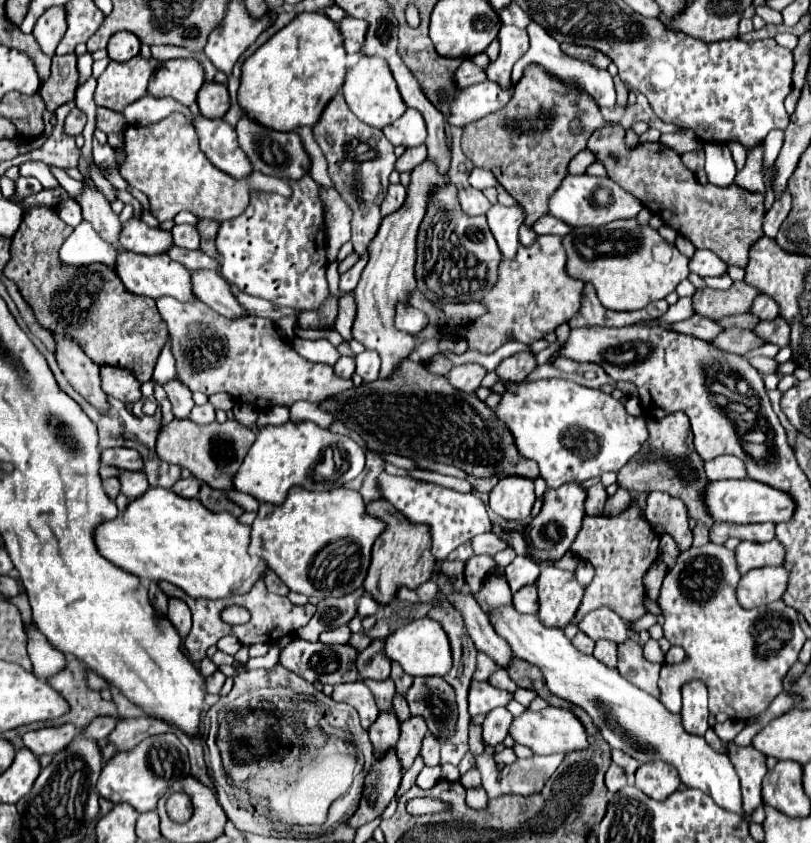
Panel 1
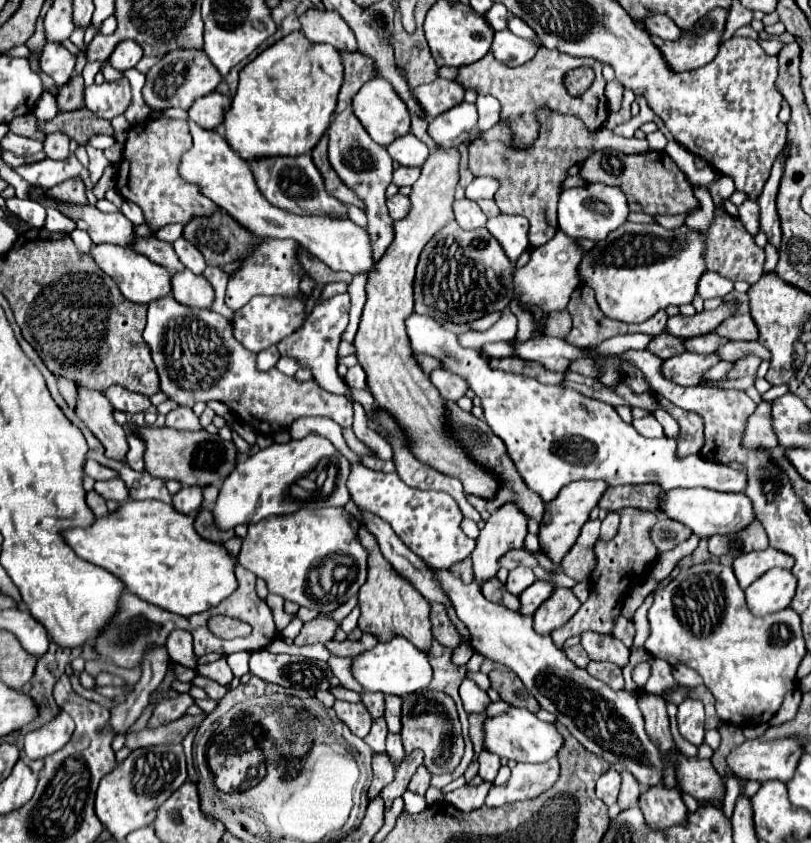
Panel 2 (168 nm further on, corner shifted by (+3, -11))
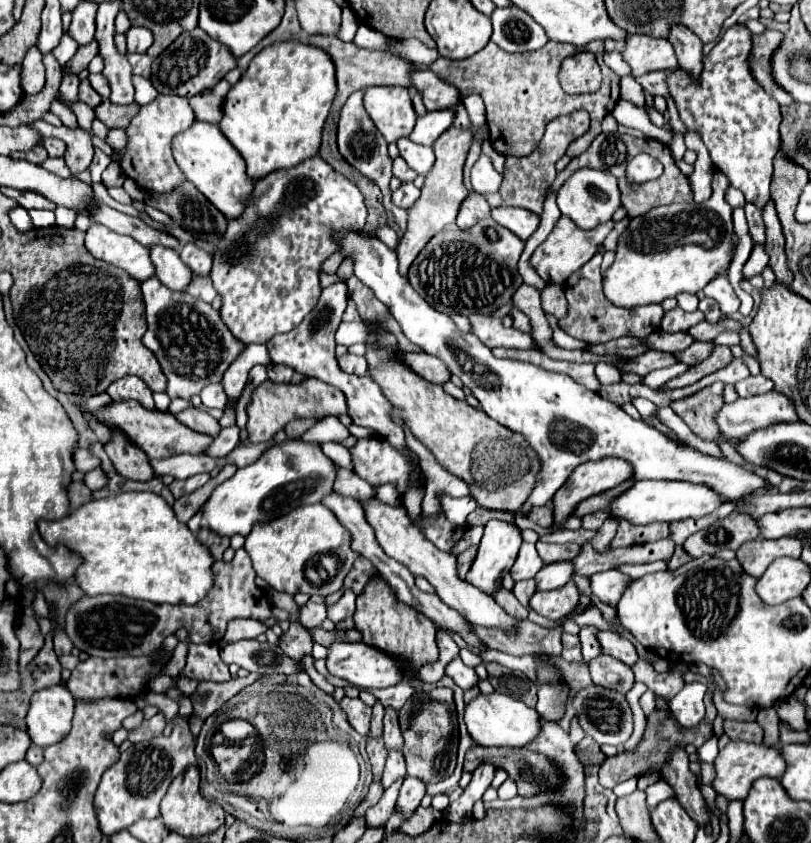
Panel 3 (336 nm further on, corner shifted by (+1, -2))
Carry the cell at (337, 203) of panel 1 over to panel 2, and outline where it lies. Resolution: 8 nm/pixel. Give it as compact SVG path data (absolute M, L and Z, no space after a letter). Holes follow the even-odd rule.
M145 120L143 124L135 124L129 130L123 148L123 160L117 172L117 190L125 200L135 202L143 210L145 222L151 230L159 230L169 224L185 226L193 218L211 216L221 210L213 200L207 200L207 196L199 192L199 186L187 184L179 176L179 160L189 148L191 134L185 120Z

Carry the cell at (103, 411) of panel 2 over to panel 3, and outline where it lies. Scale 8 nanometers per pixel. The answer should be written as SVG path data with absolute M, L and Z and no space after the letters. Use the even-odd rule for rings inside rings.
M119 429L113 431L111 435L113 439L111 443L105 445L105 451L113 461L115 471L123 479L135 479L135 481L153 479L153 469L149 465L147 455L141 449L137 449L133 443L129 443L129 439L125 439L125 435Z

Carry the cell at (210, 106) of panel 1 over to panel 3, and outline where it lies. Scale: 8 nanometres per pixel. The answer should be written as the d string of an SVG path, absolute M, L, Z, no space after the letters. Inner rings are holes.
M221 79L215 87L197 93L195 97L189 99L189 105L195 111L195 119L197 121L207 121L207 123L219 123L223 117L223 99L229 91L229 83L225 79Z

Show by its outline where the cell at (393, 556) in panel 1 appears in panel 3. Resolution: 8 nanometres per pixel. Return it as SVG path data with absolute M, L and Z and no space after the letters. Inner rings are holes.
M371 579L365 587L363 595L357 597L357 611L355 611L355 629L361 633L361 641L365 645L377 647L387 655L399 659L405 677L411 681L425 663L435 663L439 659L439 649L435 643L437 627L425 617L413 611L413 607L397 601L389 585L381 579Z

